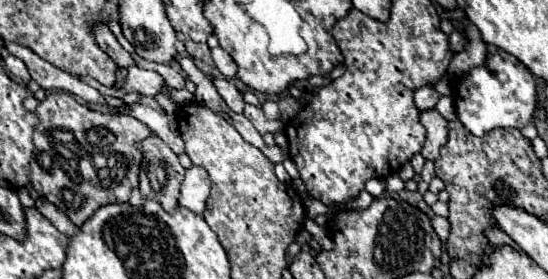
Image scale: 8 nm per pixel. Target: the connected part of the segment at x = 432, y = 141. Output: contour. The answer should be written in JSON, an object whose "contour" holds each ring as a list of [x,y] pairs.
{"contour":[[[425,110],[421,112],[421,124],[427,128],[427,140],[421,154],[425,160],[437,160],[439,150],[445,146],[449,138],[447,120],[437,110]]]}

